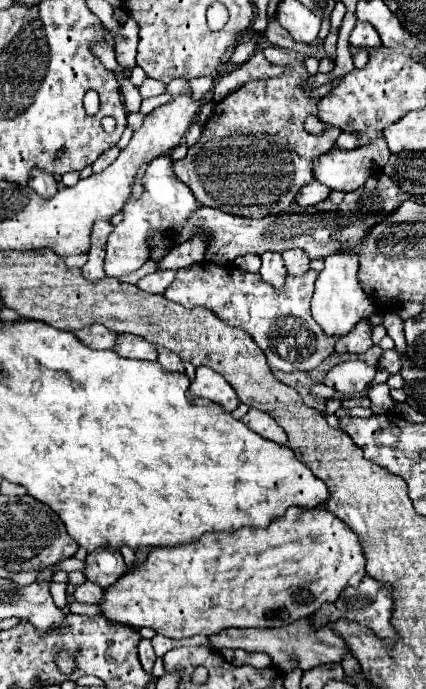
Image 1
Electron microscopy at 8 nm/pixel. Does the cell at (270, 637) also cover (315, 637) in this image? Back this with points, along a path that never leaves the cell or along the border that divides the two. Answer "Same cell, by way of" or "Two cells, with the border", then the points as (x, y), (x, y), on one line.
Same cell, by way of (293, 643)

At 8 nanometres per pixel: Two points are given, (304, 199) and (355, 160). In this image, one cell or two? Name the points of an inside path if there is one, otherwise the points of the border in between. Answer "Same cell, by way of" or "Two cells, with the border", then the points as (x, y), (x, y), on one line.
Two cells, with the border (314, 179), (318, 180), (321, 184), (328, 186), (329, 188), (331, 188), (332, 191)

